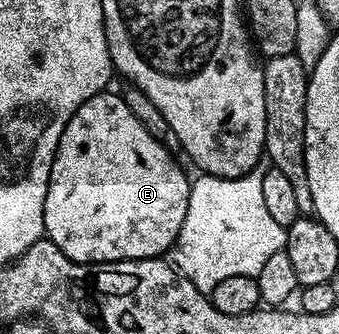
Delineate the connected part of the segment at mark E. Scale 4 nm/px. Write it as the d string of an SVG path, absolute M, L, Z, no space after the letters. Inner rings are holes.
M104 89L89 97L69 117L68 124L65 125L57 145L57 153L51 166L51 176L43 206L43 230L46 238L51 239L53 245L57 245L57 249L61 249L61 253L65 253L65 257L78 263L116 263L122 259L157 259L166 256L175 246L175 239L179 236L179 230L185 221L192 185L192 180L187 179L186 173L175 164L175 159L171 155L174 154L163 144L158 143L153 137L153 133L149 133L149 129L145 129L145 125L141 125L141 121L137 121L137 117L133 117L133 109L129 109L129 105L125 105L122 94L115 92L114 95L111 89Z

